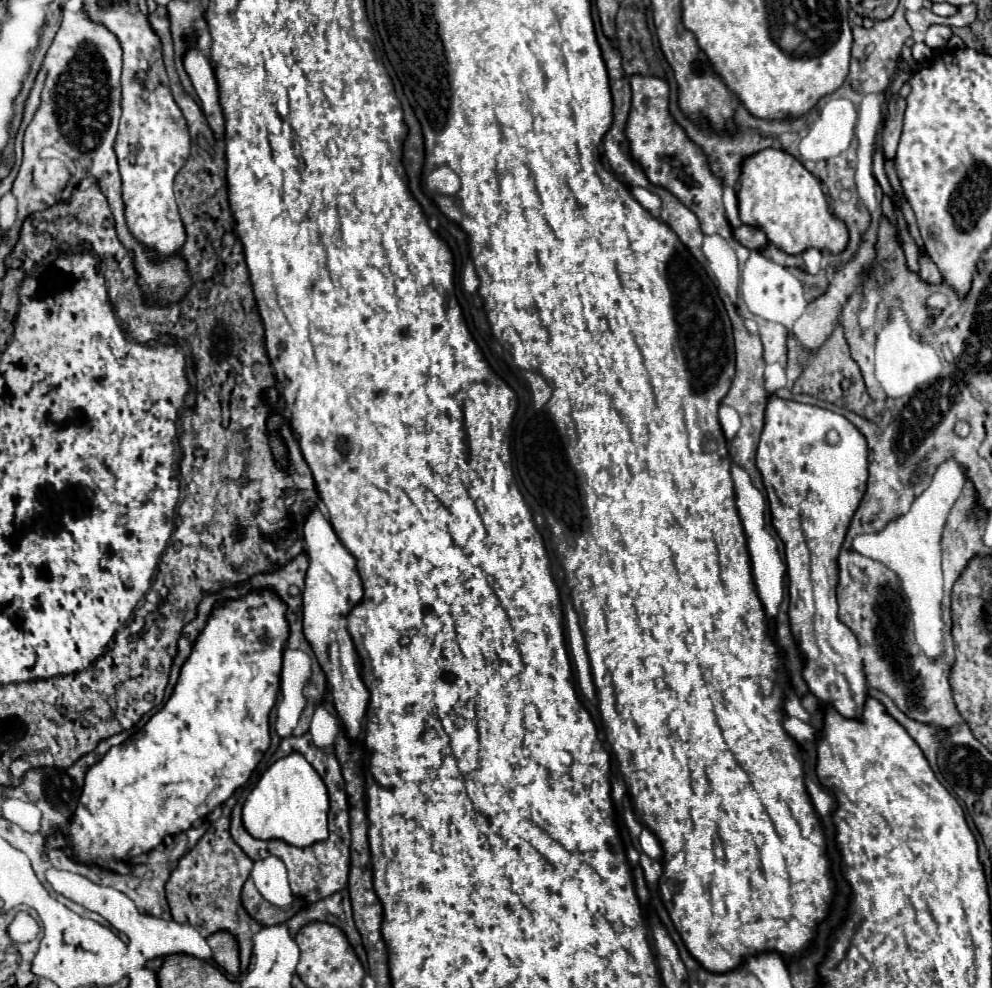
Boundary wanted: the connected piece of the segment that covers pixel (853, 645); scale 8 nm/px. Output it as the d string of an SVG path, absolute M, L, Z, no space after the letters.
M769 395L765 407L765 427L757 449L757 469L761 471L763 487L767 491L773 527L785 545L785 563L787 563L789 595L791 595L789 619L793 635L807 657L803 679L807 681L811 693L817 699L833 707L845 719L863 717L867 683L865 683L863 659L857 637L837 617L837 597L835 597L835 587L839 579L837 557L845 541L845 533L851 525L851 519L857 511L857 505L865 495L869 479L867 467L869 467L867 441L843 415L837 415L829 409L803 405L779 399L777 395Z

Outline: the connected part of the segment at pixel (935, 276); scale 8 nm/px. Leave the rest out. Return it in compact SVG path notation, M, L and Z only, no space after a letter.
M917 249L919 251L919 273L921 273L921 279L929 281L929 283L941 283L943 277L941 277L941 271L937 269L937 265L933 263L933 259L927 255L927 251L923 249Z

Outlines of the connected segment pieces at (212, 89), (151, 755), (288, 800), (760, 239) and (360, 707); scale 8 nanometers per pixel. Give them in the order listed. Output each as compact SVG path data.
M193 47L187 51L185 55L185 71L189 73L193 87L201 99L201 109L207 117L207 123L215 135L215 139L223 139L225 133L225 119L223 119L223 111L221 111L221 103L219 103L219 85L213 73L213 67L207 63L207 59L203 57L203 53Z
M261 589L261 591L249 591L247 595L239 597L239 599L225 599L221 603L217 603L207 619L207 625L203 627L203 631L197 635L197 639L193 641L191 647L191 655L187 657L187 661L181 667L177 685L169 697L169 701L163 705L163 709L159 709L143 727L143 731L135 737L133 743L129 745L117 745L111 747L107 751L107 755L93 765L87 775L85 775L85 787L83 787L83 795L79 799L79 805L75 809L75 815L71 819L69 825L69 853L85 863L85 865L95 865L95 857L99 855L105 861L121 861L123 857L127 859L137 859L145 853L149 853L151 849L155 849L159 843L163 843L163 839L167 835L177 835L187 831L197 819L207 817L217 805L225 803L243 783L247 783L247 779L251 777L253 769L257 767L257 763L263 757L263 751L269 749L271 737L269 737L269 713L275 705L277 693L279 693L279 681L281 681L281 657L285 651L285 643L289 637L289 623L285 621L285 603L281 601L281 597L277 597L277 593L273 593L271 589Z
M291 753L273 763L249 793L243 805L243 825L257 839L283 839L295 847L307 847L327 839L329 795L317 771L301 757Z
M741 225L733 229L733 237L747 249L761 249L767 243L765 233L761 233L757 227L751 227L751 225Z
M319 507L311 509L309 517L305 517L303 537L305 553L309 557L309 571L305 581L307 589L303 593L303 633L309 645L313 645L313 653L327 677L331 699L345 735L349 741L357 741L369 703L369 691L361 677L359 655L347 633L347 613L361 601L363 585L353 555L345 549L345 545L341 545L329 519L321 513Z

